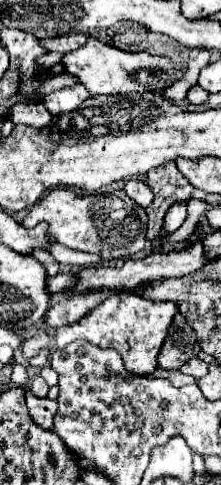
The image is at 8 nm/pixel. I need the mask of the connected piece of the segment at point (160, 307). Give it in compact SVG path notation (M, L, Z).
M135 293L115 295L115 297L105 299L93 311L89 311L83 319L71 325L59 327L55 331L55 345L61 349L77 339L83 339L83 341L95 343L101 349L111 347L111 349L117 349L127 371L135 375L151 375L157 369L157 355L175 313L177 313L177 307L171 301L159 303L159 301L139 297Z

